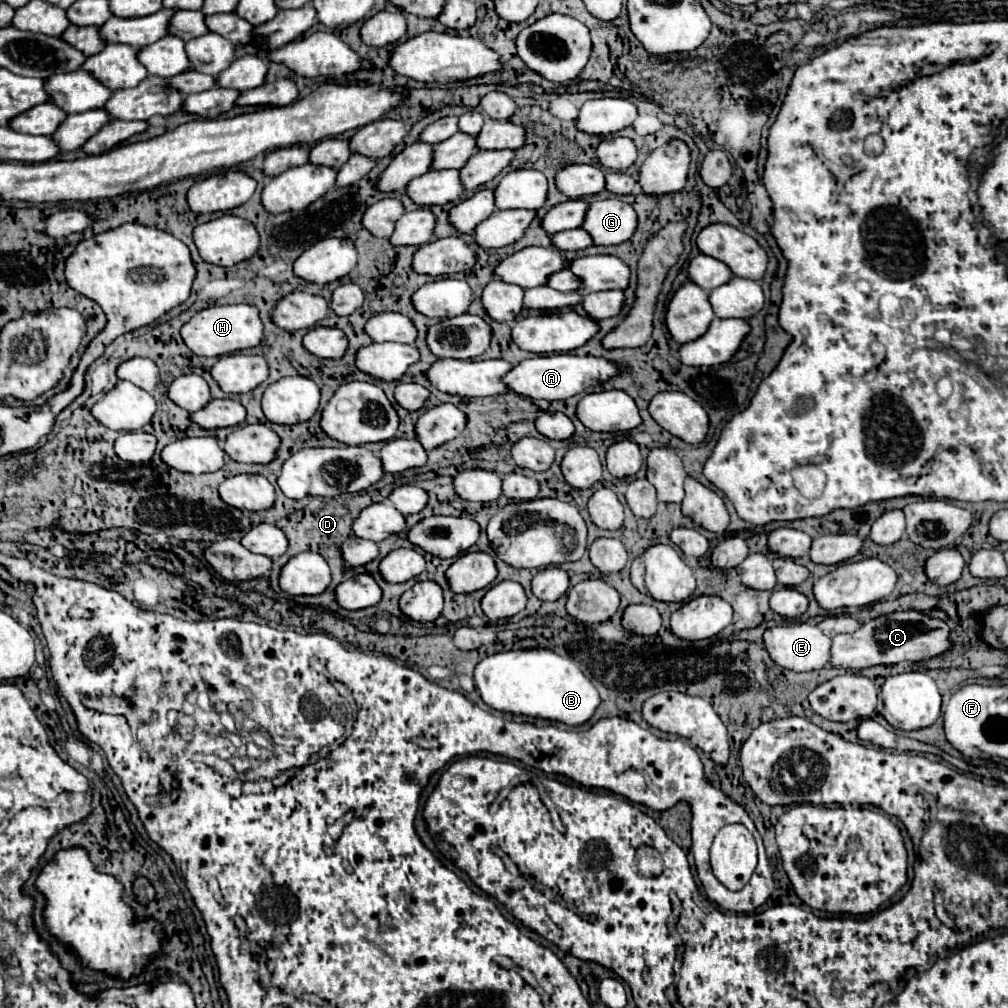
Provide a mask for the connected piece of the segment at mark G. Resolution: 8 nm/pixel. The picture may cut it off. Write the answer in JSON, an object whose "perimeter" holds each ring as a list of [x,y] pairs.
{"perimeter":[[[605,199],[591,203],[583,229],[591,233],[597,245],[619,245],[633,237],[637,229],[637,213],[633,205],[621,199]]]}

